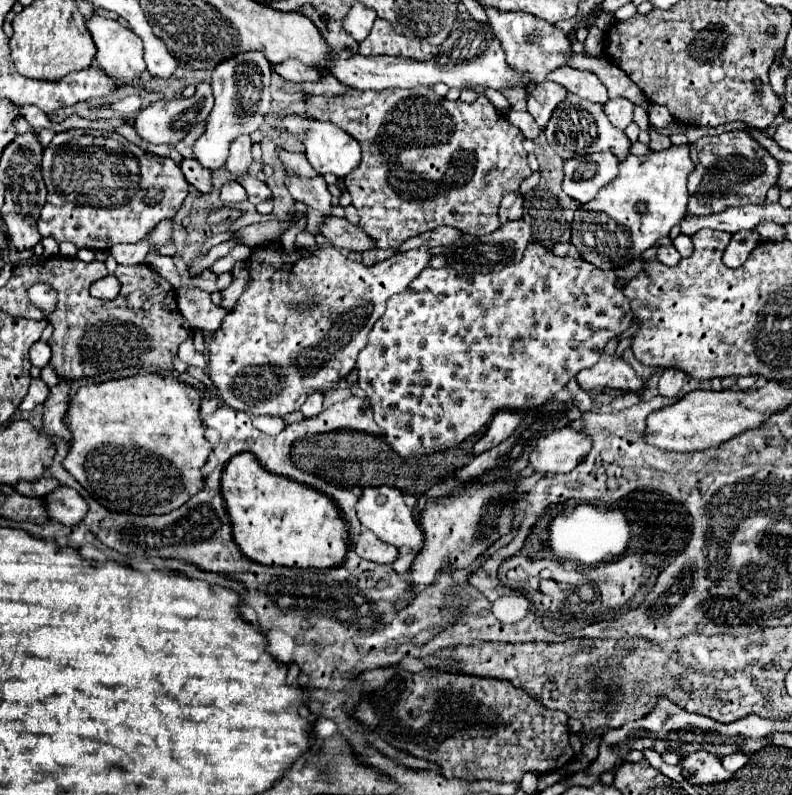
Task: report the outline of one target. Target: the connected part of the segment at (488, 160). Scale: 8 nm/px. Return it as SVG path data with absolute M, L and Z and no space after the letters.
M416 87L416 89L388 89L388 91L348 91L344 95L338 95L338 97L324 97L324 95L316 95L316 97L310 97L306 101L306 115L310 115L312 119L318 119L318 121L330 121L338 127L342 127L346 133L350 133L362 147L362 163L350 173L344 177L344 185L346 189L350 191L352 195L352 205L358 209L360 213L360 227L376 239L376 247L378 249L390 249L390 247L400 247L400 243L404 243L406 239L414 237L414 235L420 235L424 231L430 231L434 227L440 227L440 225L450 225L450 227L456 227L468 235L488 235L492 231L496 231L500 227L500 221L498 221L498 207L500 207L500 201L504 197L504 193L508 191L518 191L520 183L530 177L530 167L528 167L528 161L526 161L526 151L522 147L522 141L524 141L524 135L518 127L514 127L498 109L496 105L486 97L486 95L478 95L478 99L474 103L464 103L464 101L448 101L444 97L438 97L432 89L428 87Z

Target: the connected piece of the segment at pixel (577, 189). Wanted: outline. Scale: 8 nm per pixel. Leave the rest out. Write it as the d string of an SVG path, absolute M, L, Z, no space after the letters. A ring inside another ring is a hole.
M592 153L568 159L564 163L562 189L578 203L588 203L608 181L616 179L618 165L620 161L612 153Z

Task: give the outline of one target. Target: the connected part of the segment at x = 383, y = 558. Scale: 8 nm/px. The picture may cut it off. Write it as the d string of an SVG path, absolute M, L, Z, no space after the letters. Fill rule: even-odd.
M362 531L354 539L354 551L362 559L368 559L374 563L394 563L398 557L398 549L394 545L380 541L376 535L372 535L372 531Z

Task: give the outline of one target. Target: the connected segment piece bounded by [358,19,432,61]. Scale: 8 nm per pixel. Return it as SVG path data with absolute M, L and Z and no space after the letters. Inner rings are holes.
M384 19L374 21L370 35L364 41L360 41L358 53L360 55L402 55L416 61L432 59L432 51L424 49L422 41L398 35Z

